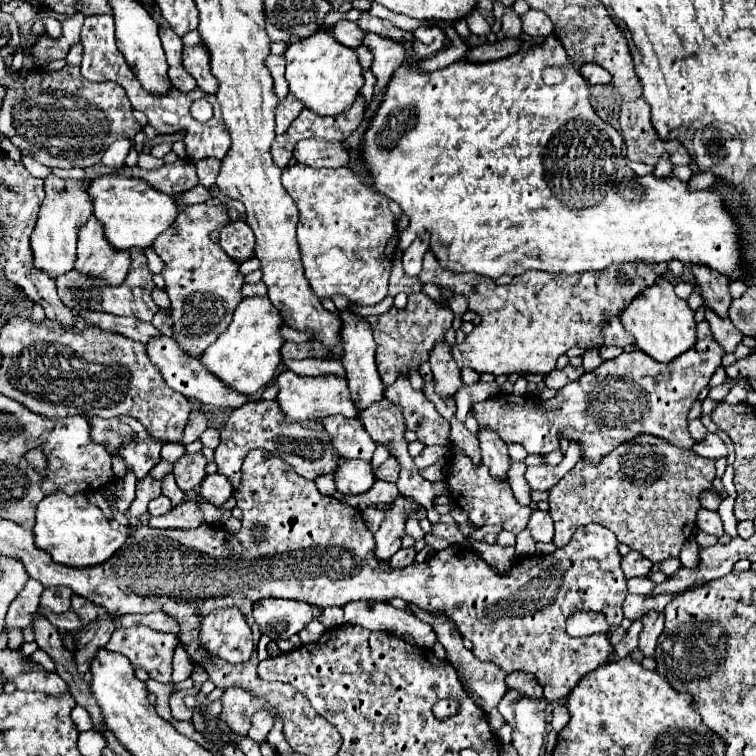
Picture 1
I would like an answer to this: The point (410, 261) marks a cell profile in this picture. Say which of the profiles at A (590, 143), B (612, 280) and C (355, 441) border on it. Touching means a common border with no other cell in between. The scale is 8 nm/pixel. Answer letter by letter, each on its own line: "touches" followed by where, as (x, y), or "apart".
A: touches (419, 236)
B: touches (422, 263)
C: apart

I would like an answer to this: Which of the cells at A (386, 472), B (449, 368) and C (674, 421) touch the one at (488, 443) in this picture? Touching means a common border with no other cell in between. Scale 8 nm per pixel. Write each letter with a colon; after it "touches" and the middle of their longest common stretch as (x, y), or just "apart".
A: apart
B: apart
C: touches (494, 431)

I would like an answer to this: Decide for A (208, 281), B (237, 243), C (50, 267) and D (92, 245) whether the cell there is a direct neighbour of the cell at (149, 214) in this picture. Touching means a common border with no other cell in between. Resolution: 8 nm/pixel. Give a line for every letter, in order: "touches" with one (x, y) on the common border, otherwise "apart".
A: touches (166, 229)
B: apart
C: touches (90, 196)
D: touches (106, 237)

